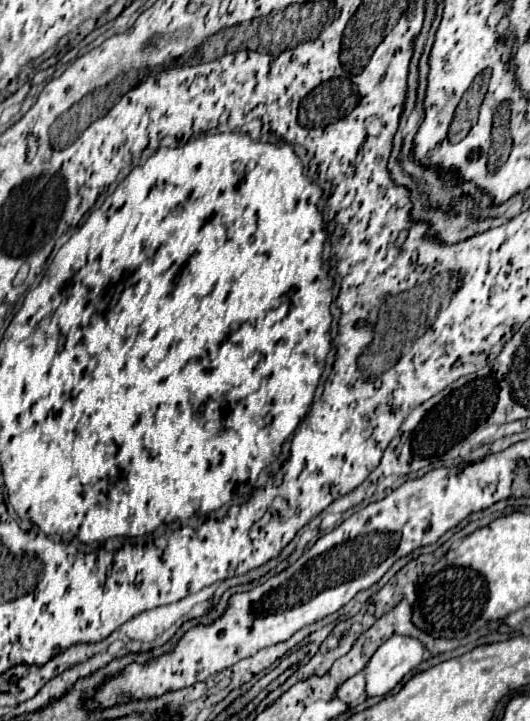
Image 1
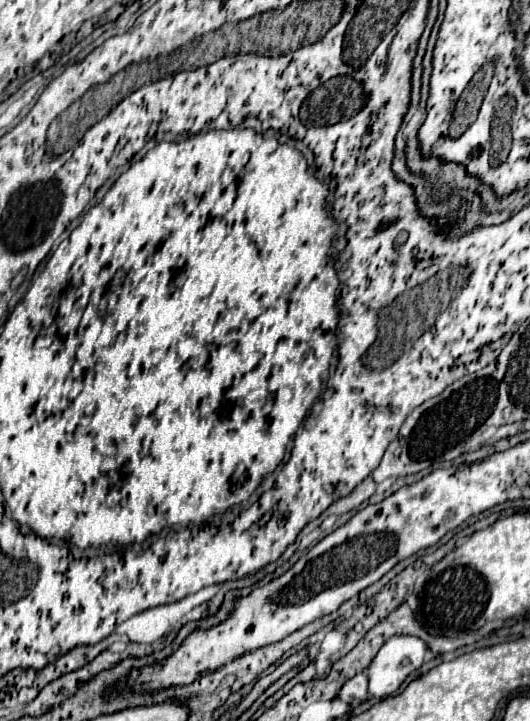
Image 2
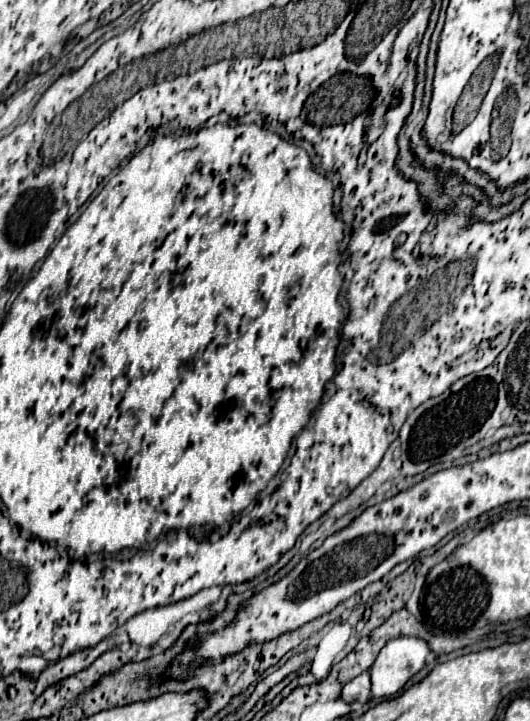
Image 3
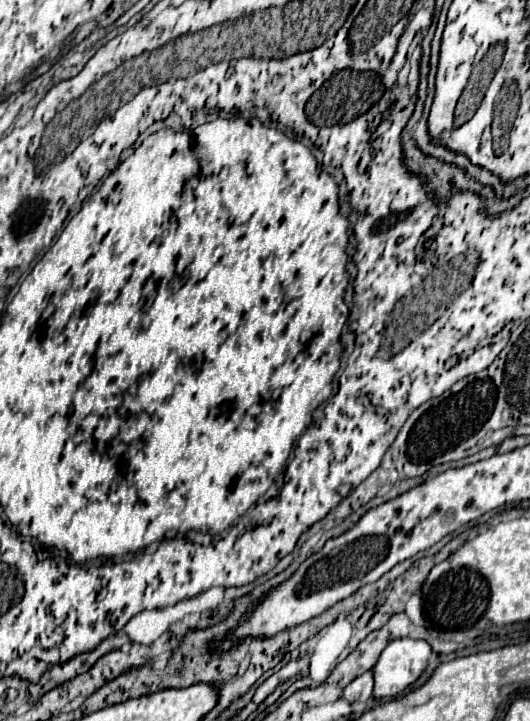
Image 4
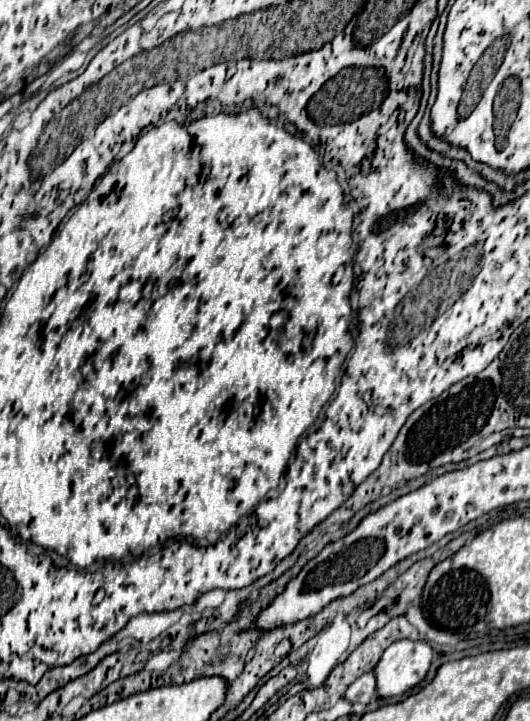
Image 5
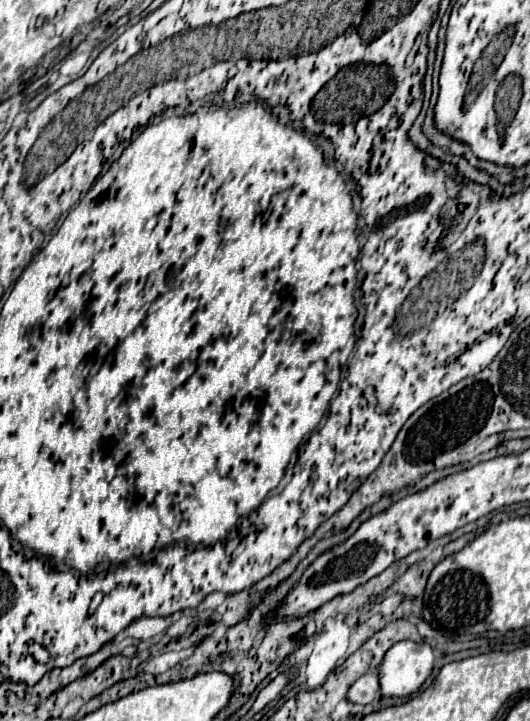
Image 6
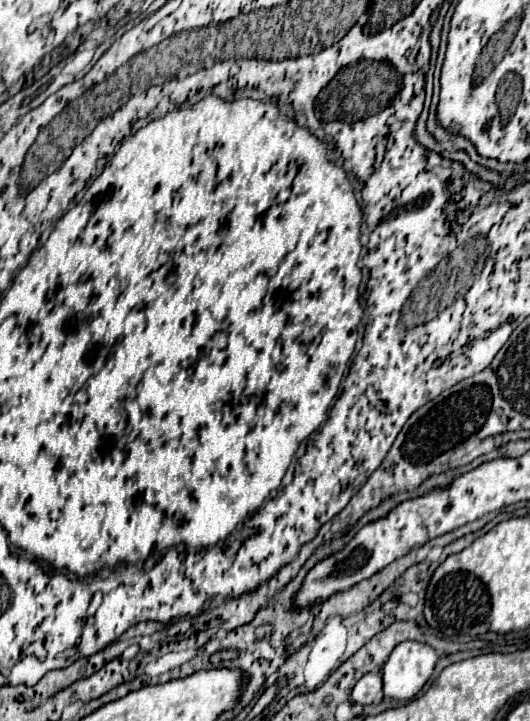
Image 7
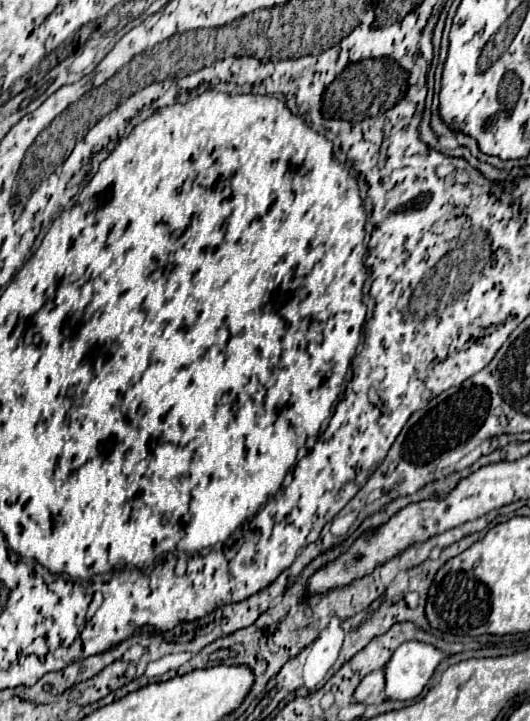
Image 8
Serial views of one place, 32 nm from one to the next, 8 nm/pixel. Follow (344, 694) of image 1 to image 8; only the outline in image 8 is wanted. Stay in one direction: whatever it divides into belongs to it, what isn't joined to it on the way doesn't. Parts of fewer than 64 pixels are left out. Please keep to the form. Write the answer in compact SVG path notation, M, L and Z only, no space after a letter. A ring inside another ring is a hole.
M384 670L370 672L368 676L362 678L358 688L354 690L354 700L362 704L374 704L382 690L384 690Z

